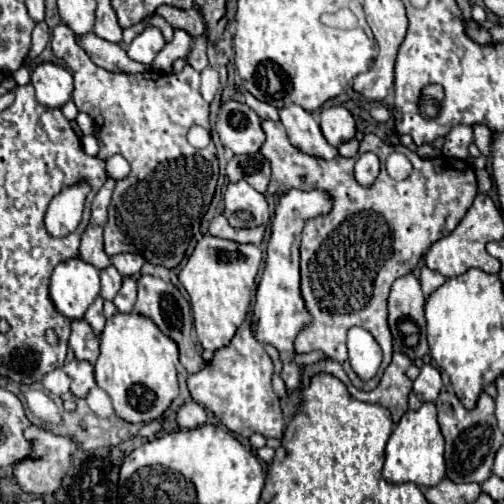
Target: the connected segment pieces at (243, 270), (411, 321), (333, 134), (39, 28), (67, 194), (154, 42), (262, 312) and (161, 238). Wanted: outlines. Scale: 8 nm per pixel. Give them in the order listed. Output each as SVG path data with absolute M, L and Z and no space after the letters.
M204 234L204 238L196 244L192 256L180 272L180 282L190 296L194 326L202 348L220 350L230 344L238 326L246 320L260 264L262 252L254 244L238 244L210 234Z
M414 274L400 276L390 290L388 298L388 326L394 336L394 350L406 354L410 360L422 358L428 354L428 342L426 342L426 318L424 318L424 292L420 288L420 280Z
M332 106L332 108L322 110L320 128L322 128L324 138L332 146L340 146L340 144L352 140L356 134L354 116L344 106Z
M42 22L42 24L36 24L34 32L32 32L32 48L28 52L28 58L26 62L28 64L34 64L34 60L40 56L40 52L46 48L46 44L50 42L50 34L48 34L48 26Z
M80 182L78 186L64 188L58 196L54 196L46 212L46 230L52 236L68 236L78 228L84 200L90 191L91 187L86 182Z
M148 26L142 34L138 34L134 38L134 42L128 46L128 56L144 66L150 66L152 60L156 58L156 54L164 48L164 38L162 38L162 32L154 26Z
M290 190L284 196L280 196L280 202L274 212L274 222L272 222L272 238L268 242L268 258L266 266L258 284L258 294L256 294L256 304L252 318L256 320L254 334L258 340L264 340L272 344L280 352L282 360L282 380L288 388L288 392L294 392L302 384L302 366L294 362L296 350L294 350L294 340L298 332L308 328L312 324L312 316L304 304L302 292L300 292L300 262L296 256L296 246L298 246L298 236L302 234L304 224L320 214L330 212L330 196L322 190Z
M58 24L52 30L52 52L74 76L72 100L78 112L84 112L94 120L96 136L100 142L98 158L108 160L114 154L122 154L132 166L130 176L116 182L112 194L108 222L104 226L106 254L116 256L122 252L130 252L140 254L154 266L164 266L168 270L176 268L186 256L194 232L200 228L200 220L212 202L218 180L218 158L214 144L206 146L204 150L196 150L186 140L186 134L194 124L210 130L208 102L200 96L200 74L190 64L186 64L184 70L176 74L158 74L154 70L146 70L142 74L108 72L90 60L90 56L82 50L74 32L66 24Z

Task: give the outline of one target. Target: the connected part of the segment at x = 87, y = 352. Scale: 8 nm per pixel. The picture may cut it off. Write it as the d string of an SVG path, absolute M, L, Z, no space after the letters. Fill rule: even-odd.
M86 320L72 322L70 350L74 352L76 360L86 360L90 364L96 362L96 358L100 354L100 342L98 342L98 336L94 336L90 324L86 324Z

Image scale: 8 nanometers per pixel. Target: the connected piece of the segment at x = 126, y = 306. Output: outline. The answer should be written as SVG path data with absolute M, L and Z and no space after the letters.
M124 278L124 284L116 294L114 304L120 312L132 312L134 302L136 302L136 282L132 278Z

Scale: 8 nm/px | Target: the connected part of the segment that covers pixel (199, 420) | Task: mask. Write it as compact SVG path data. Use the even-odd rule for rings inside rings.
M186 402L178 410L176 420L178 420L180 428L196 428L196 426L202 426L206 422L206 410L198 402Z

